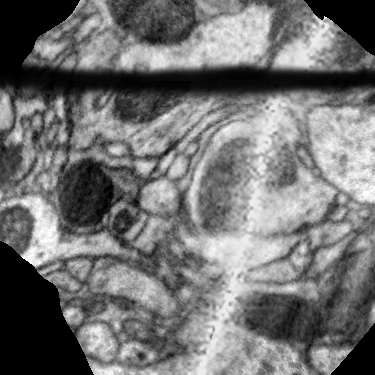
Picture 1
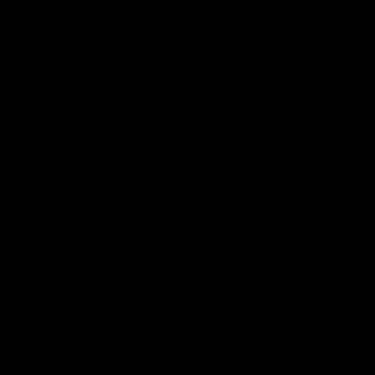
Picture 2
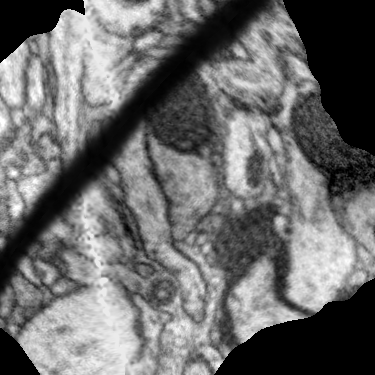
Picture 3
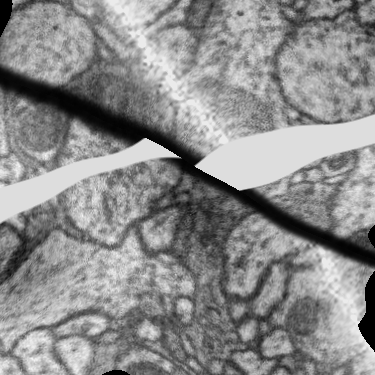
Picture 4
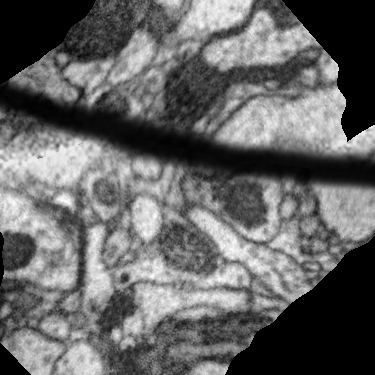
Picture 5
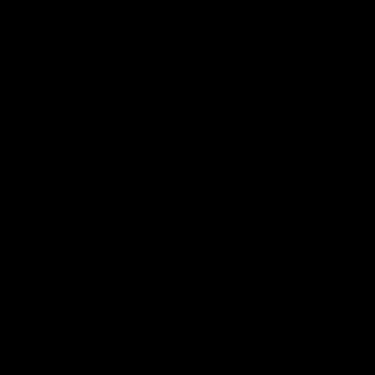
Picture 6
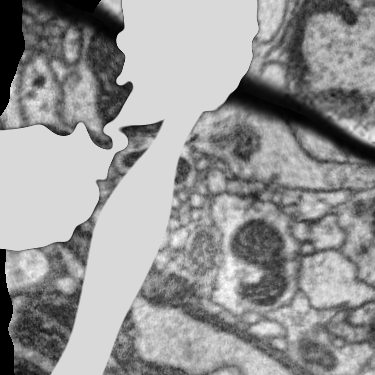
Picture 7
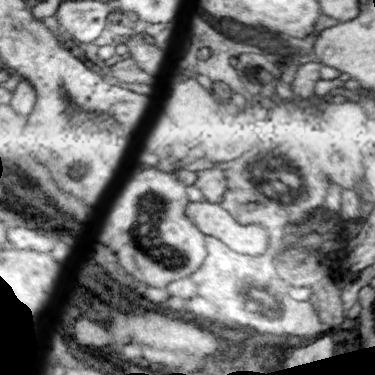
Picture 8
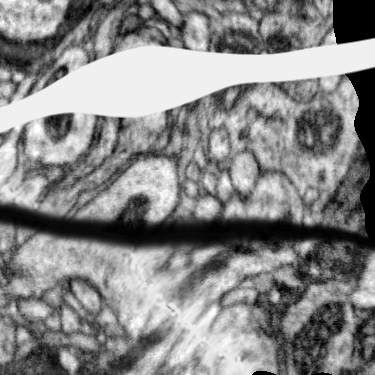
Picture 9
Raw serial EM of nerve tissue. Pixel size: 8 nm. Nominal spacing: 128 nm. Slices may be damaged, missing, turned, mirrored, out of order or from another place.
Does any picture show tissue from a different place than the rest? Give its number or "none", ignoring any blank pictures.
4

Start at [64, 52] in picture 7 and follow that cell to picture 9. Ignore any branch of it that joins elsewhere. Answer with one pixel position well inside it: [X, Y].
[91, 299]

